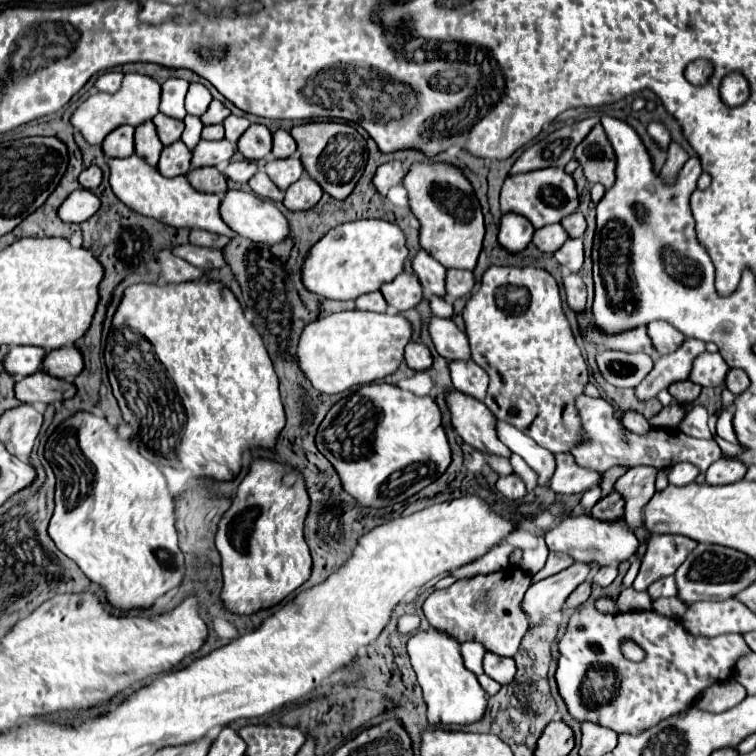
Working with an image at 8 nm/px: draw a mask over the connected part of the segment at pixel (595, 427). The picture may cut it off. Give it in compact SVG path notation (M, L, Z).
M579 395L575 399L575 407L581 419L581 429L583 429L585 439L577 443L569 453L575 457L575 463L585 469L591 469L597 473L603 473L605 469L613 465L627 465L627 467L653 465L657 469L663 469L663 467L670 467L671 463L687 461L693 463L701 472L705 472L711 463L722 456L722 451L714 439L696 439L677 429L675 431L653 429L647 435L633 435L621 427L621 423L615 417L613 407L601 397L593 399L587 395Z

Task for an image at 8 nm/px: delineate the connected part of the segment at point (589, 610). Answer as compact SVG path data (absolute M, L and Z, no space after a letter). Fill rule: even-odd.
M585 603L583 609L571 617L569 629L559 643L559 651L561 657L555 677L569 713L579 721L591 719L617 733L629 733L631 725L635 733L641 733L659 721L689 709L699 693L713 683L731 677L737 659L749 653L749 647L741 635L695 637L687 633L679 621L661 617L653 611L611 615ZM625 637L637 641L647 651L647 657L641 663L623 657L619 645ZM591 667L609 667L617 677L617 691L603 706L589 707L589 699L583 695L585 675Z

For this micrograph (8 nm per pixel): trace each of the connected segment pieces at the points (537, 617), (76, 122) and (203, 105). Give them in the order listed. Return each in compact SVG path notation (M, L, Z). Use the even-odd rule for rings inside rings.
M573 563L561 573L533 583L521 603L521 609L529 617L529 623L539 625L547 615L563 611L567 597L573 593L573 589L577 589L577 585L587 579L589 571L591 569L585 563Z
M140 73L124 74L123 85L117 93L95 93L87 101L79 105L79 109L71 115L71 125L83 135L89 145L99 145L101 141L119 125L141 125L147 119L153 119L159 113L159 97L161 85L151 77Z
M191 83L189 91L187 91L187 97L185 97L185 109L187 109L189 115L201 117L207 111L211 99L213 97L211 97L211 93L209 93L209 89L205 85Z

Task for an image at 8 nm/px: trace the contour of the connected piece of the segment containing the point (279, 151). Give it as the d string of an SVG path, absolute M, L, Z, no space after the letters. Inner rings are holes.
M279 129L273 133L273 151L271 155L275 159L283 159L283 157L291 157L295 153L295 139L289 135L289 131Z

